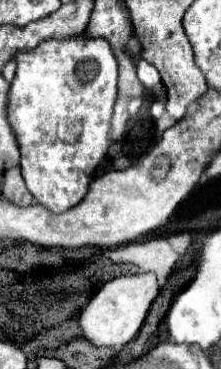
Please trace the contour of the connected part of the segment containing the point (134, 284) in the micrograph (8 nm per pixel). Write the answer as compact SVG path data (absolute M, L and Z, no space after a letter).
M153 273L123 275L107 281L79 315L79 327L83 331L83 337L95 347L111 347L113 351L121 351L139 333L157 293L159 285Z

